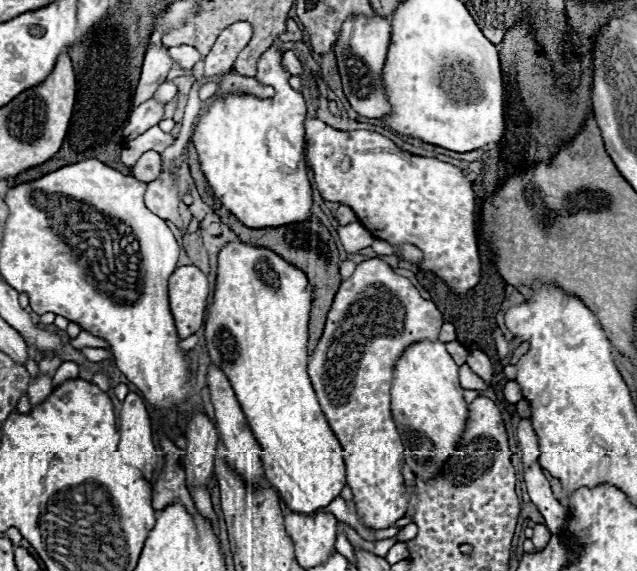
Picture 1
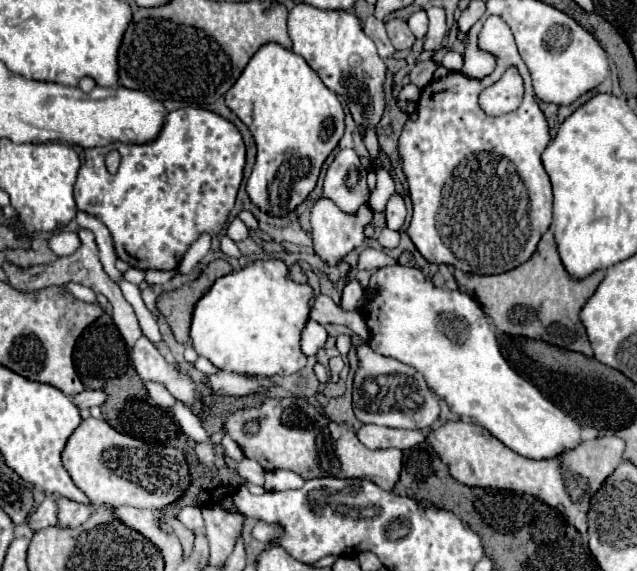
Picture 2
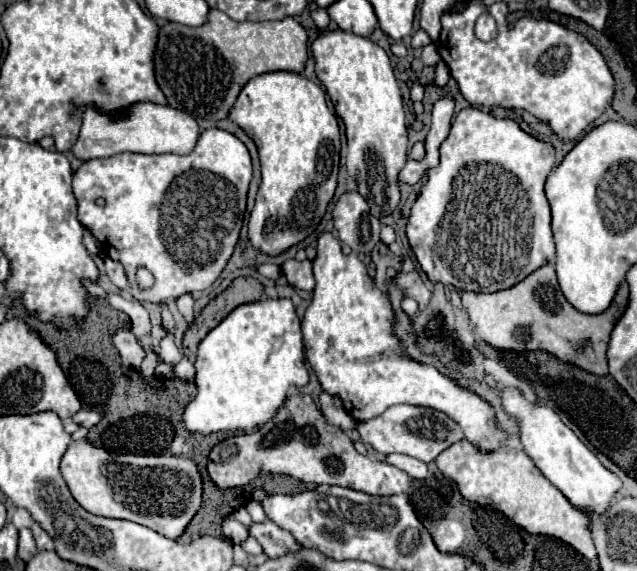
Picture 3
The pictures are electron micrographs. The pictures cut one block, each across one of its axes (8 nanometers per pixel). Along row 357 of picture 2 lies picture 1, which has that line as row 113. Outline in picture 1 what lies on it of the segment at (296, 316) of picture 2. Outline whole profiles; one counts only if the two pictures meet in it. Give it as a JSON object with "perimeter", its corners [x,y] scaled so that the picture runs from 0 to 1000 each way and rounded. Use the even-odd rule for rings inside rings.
{"perimeter":[[[427,77],[405,105],[405,130],[399,133],[408,147],[414,151],[430,151],[433,154],[433,165],[427,172],[402,172],[396,165],[358,165],[352,172],[339,172],[327,189],[323,196],[314,203],[314,214],[305,228],[305,238],[301,238],[301,249],[311,263],[311,277],[314,277],[314,287],[317,287],[317,301],[327,315],[327,322],[333,326],[339,347],[389,399],[430,399],[430,396],[446,396],[446,392],[458,392],[458,389],[471,389],[471,385],[484,385],[490,382],[490,329],[487,329],[487,315],[484,315],[484,298],[480,298],[480,280],[477,280],[477,221],[474,221],[474,210],[480,203],[480,179],[477,179],[477,168],[465,158],[455,154],[452,147],[452,137],[455,130],[449,126],[449,119],[443,116],[443,88]]]}

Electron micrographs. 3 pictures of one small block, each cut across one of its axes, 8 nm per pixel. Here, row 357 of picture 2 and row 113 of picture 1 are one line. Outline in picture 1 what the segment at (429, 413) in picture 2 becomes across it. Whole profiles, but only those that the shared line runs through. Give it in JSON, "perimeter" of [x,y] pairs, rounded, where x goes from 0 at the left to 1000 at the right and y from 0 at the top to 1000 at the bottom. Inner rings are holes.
{"perimeter":[[[587,25],[584,32],[553,28],[540,35],[534,49],[534,67],[521,84],[531,105],[540,165],[565,203],[597,207],[612,196],[612,182],[606,175],[606,165],[600,158],[600,140],[597,140],[597,126],[609,91],[609,74],[612,74],[612,39],[606,32],[597,32],[593,25]]]}

